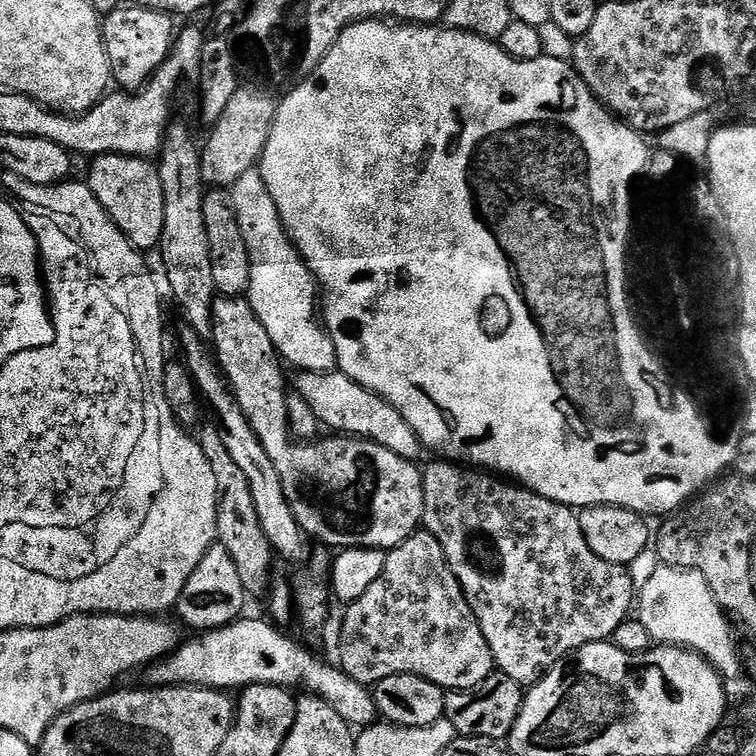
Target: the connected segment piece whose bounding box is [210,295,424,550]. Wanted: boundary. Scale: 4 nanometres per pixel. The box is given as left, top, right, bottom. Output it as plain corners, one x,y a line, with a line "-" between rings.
217,295
216,301
212,303
210,344
214,349
214,359
220,365
242,414
246,414
254,434
258,434
262,450
270,454
270,462
274,462
278,478
282,478
282,494
286,494
286,502
290,502
290,510
305,537
313,541
321,540
329,544
332,550
391,550
406,543
418,531
424,522
424,473
419,467
416,469
417,465
413,461
398,458
398,454
386,450
386,446
378,446
373,440
317,438
311,442
301,442
293,437
288,429
290,384
284,381
285,369
274,342
270,342
270,334
266,334
266,326
258,322
258,314
254,314
247,299

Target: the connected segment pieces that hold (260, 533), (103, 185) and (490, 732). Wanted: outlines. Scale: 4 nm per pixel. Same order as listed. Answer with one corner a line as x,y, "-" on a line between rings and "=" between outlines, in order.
201,427
198,439
202,446
202,454
206,454
206,462
210,462
210,470
214,470
214,482
218,482
216,539
219,544
226,546
230,558
234,558
235,564
238,565
238,575
242,577
245,593
249,597
263,597
273,583
274,553
270,546
270,538
266,538
266,530
262,530
262,522
258,522
258,510
254,510
254,494
250,494
250,482
246,482
246,474
242,474
241,468
235,464
230,450
226,450
219,427
211,427
=
108,152
95,157
88,168
86,183
98,198
102,210
122,230
122,234
137,250
159,249
162,238
162,222
166,222
166,210
162,198
160,169
151,159
143,156
123,156
=
493,670
486,682
478,682
478,686
470,686
466,690
453,688
444,694
444,719
454,726
457,736
473,736
474,738
490,738
497,742
507,741
514,730
514,722
518,722
518,714
524,705
525,689
514,678

